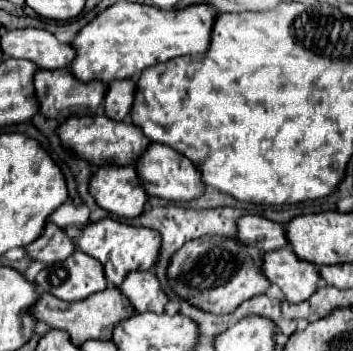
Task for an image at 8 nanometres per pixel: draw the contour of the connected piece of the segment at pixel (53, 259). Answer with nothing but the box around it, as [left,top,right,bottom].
[26,221,76,265]

